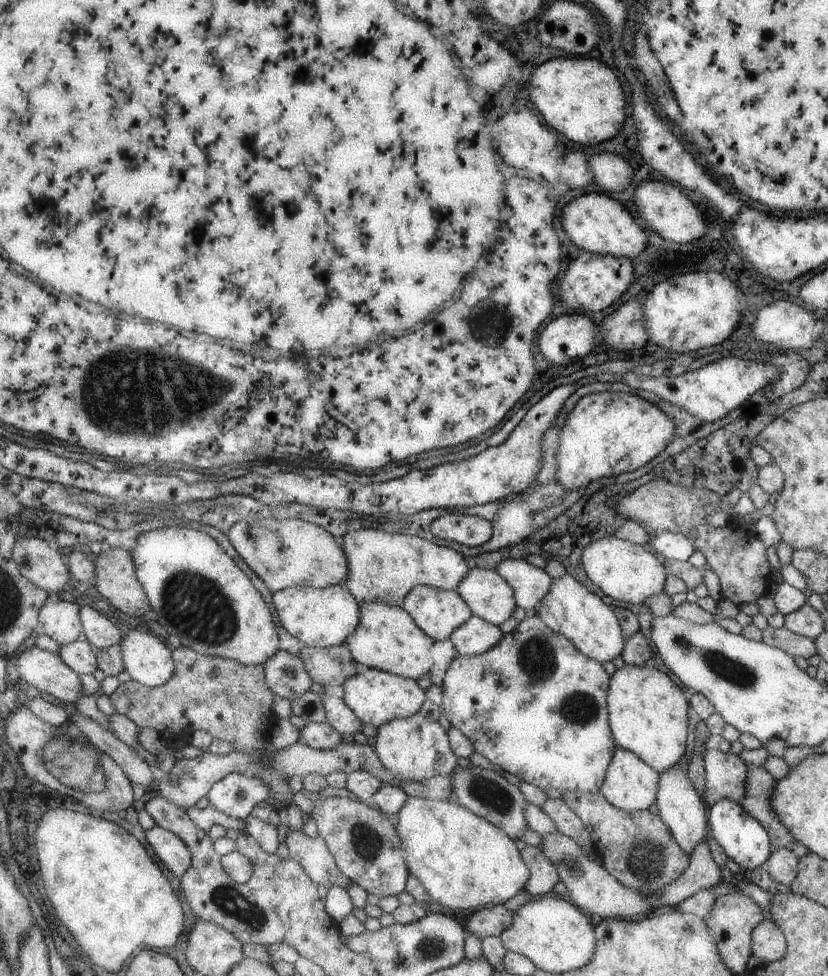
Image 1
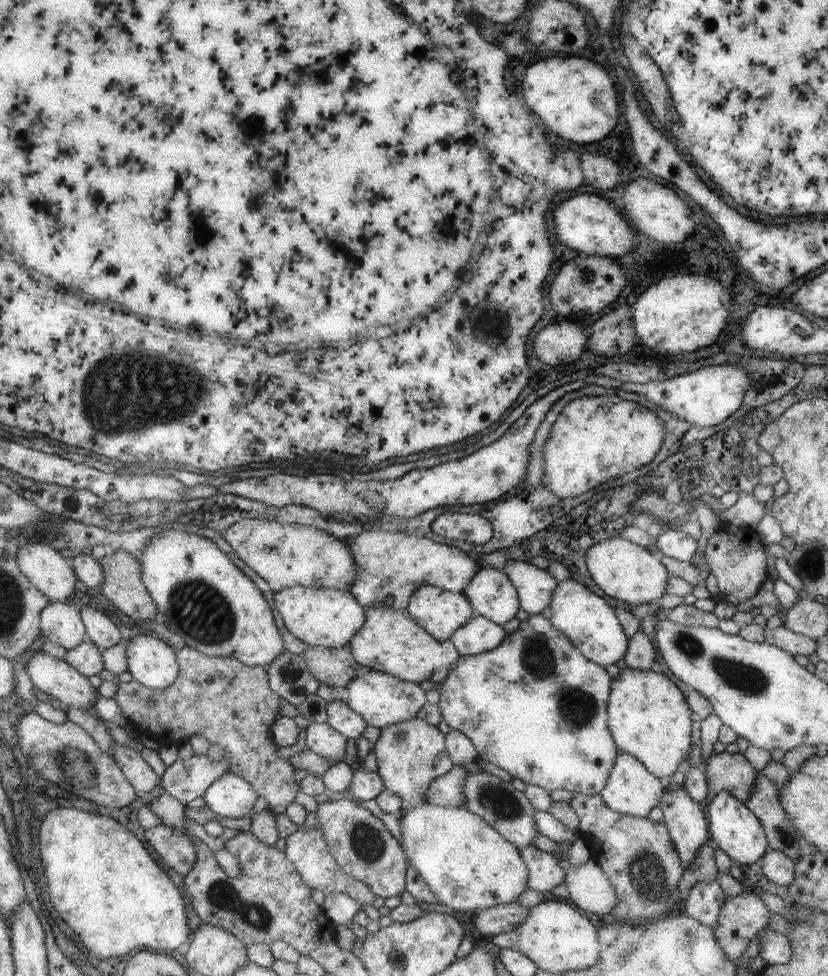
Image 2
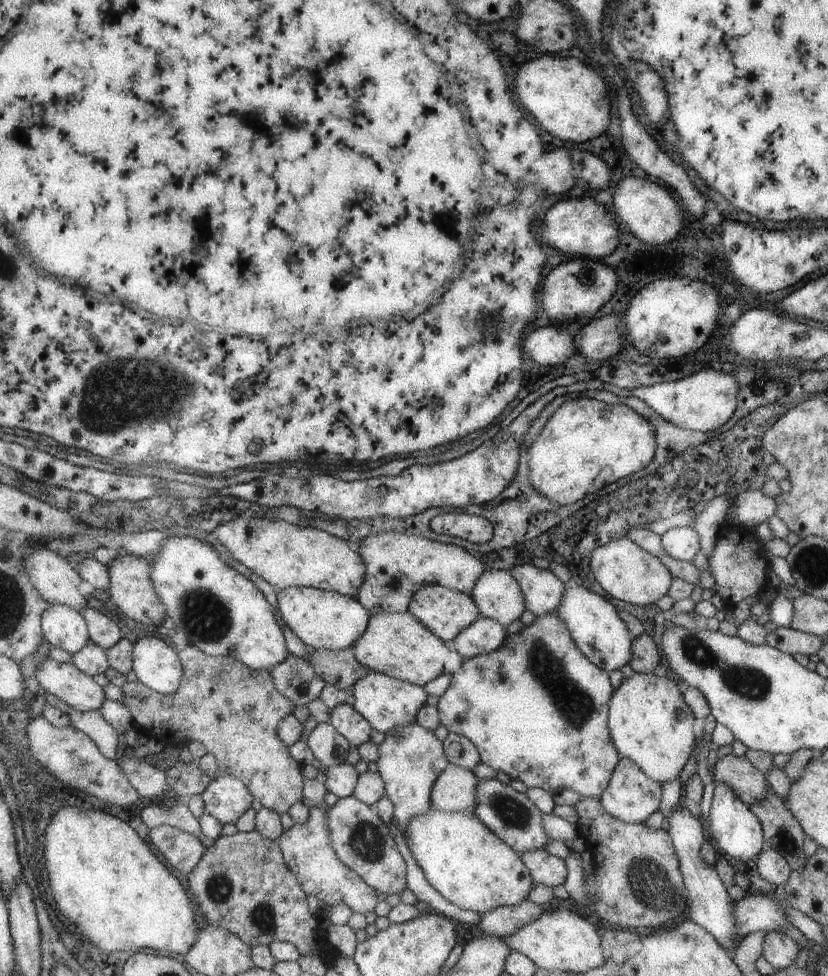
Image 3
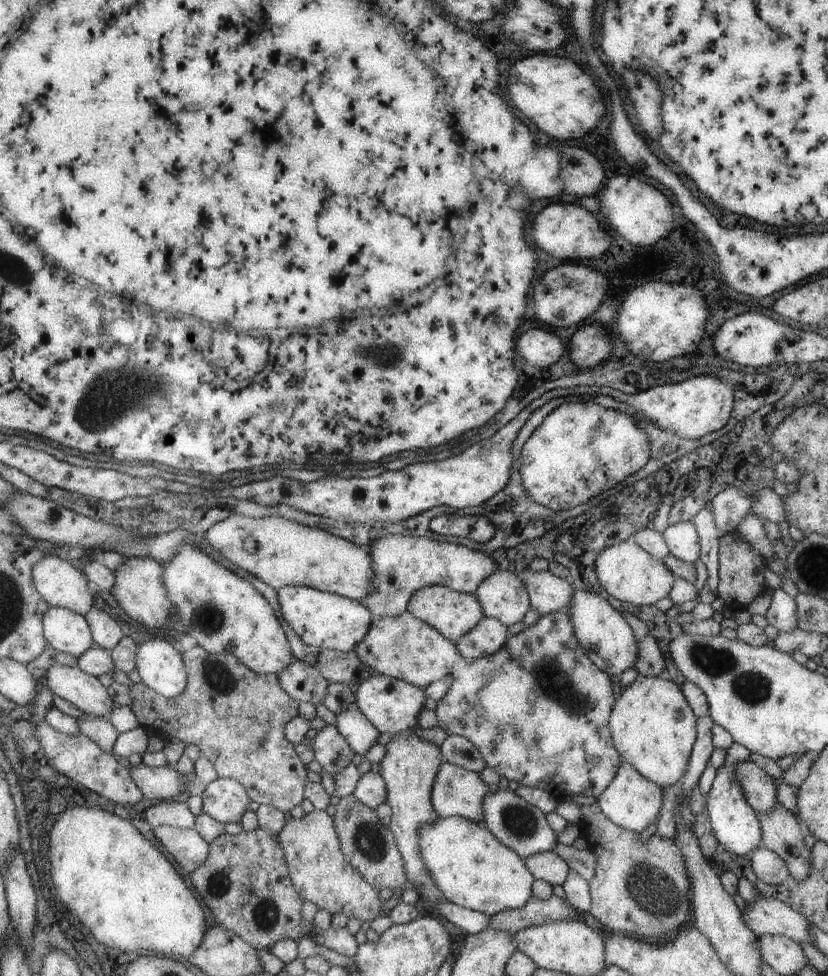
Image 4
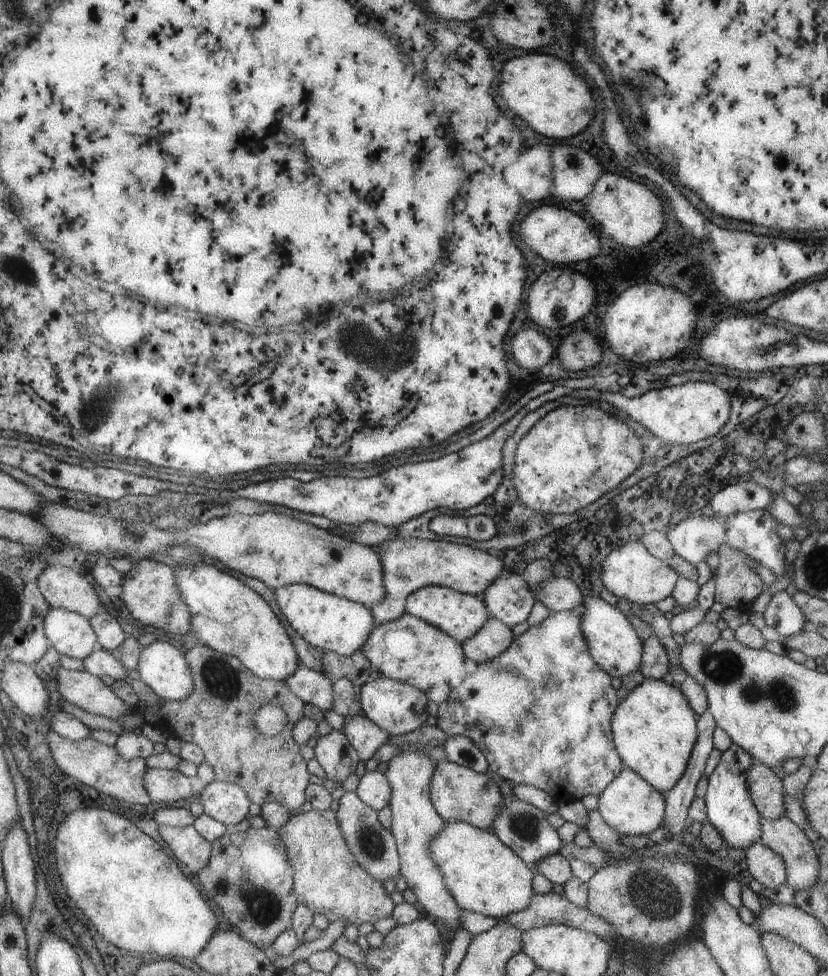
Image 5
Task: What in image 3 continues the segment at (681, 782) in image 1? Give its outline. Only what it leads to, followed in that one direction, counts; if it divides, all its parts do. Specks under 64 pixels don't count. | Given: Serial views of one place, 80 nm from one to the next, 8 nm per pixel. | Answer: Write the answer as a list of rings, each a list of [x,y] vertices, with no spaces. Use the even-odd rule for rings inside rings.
[[[677,805],[663,820],[664,827],[671,837],[671,842],[679,859],[679,870],[686,891],[685,900],[689,918],[711,934],[720,946],[732,956],[740,942],[732,917],[732,900],[729,899],[729,895],[725,891],[726,886],[721,882],[714,867],[703,864],[699,858],[700,846],[705,840],[700,817],[691,814],[686,807]]]

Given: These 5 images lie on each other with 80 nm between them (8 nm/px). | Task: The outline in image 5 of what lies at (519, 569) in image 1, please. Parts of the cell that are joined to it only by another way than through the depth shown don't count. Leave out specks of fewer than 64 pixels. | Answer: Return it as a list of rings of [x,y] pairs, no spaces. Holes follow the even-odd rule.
[[[549,578],[536,593],[536,601],[547,606],[548,610],[555,613],[569,611],[583,602],[581,590],[569,578]]]

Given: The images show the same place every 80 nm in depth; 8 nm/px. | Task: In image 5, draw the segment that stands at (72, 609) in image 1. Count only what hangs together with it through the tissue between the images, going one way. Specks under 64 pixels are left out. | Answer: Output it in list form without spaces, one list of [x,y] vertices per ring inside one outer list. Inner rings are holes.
[[[59,607],[51,609],[45,620],[46,637],[61,655],[83,660],[98,646],[90,621],[81,614]]]

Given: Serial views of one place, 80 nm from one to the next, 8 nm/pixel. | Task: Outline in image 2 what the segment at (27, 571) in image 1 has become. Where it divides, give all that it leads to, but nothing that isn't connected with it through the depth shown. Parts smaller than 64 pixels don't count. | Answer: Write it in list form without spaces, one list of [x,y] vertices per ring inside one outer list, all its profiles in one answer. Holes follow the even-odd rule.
[[[29,542],[21,546],[18,552],[18,563],[22,568],[23,574],[31,580],[31,584],[39,589],[45,596],[51,599],[51,602],[66,601],[73,595],[75,581],[78,577],[75,571],[70,567],[67,554],[63,554],[46,544],[38,542]]]

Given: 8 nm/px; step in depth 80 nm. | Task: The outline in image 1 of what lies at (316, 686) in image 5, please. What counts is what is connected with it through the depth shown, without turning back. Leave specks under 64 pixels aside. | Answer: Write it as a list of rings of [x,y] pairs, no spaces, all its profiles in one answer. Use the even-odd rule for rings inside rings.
[[[280,648],[262,665],[266,685],[273,694],[290,701],[309,690],[312,680],[299,656]]]

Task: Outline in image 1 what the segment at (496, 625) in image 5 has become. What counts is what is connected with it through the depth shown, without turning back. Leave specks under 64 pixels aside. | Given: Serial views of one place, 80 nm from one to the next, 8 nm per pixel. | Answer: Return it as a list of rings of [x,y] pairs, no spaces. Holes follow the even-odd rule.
[[[471,615],[448,636],[457,654],[475,656],[498,644],[502,633],[498,626]]]

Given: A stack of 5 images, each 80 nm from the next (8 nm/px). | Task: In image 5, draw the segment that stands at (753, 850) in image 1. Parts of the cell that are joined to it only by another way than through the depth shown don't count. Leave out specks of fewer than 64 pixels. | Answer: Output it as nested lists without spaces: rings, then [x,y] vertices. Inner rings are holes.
[[[732,744],[721,756],[713,770],[707,778],[707,789],[704,797],[706,806],[707,821],[719,832],[726,846],[731,848],[741,848],[743,850],[759,840],[761,836],[760,816],[751,803],[747,784],[745,784],[745,772],[754,762],[752,757],[743,751],[743,748]]]

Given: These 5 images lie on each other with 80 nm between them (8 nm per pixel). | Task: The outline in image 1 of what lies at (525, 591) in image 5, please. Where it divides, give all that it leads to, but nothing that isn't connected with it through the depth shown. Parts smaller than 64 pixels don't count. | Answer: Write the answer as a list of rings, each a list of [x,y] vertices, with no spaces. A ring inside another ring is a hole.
[[[469,569],[455,591],[473,615],[495,626],[507,620],[516,606],[512,588],[495,569]]]

